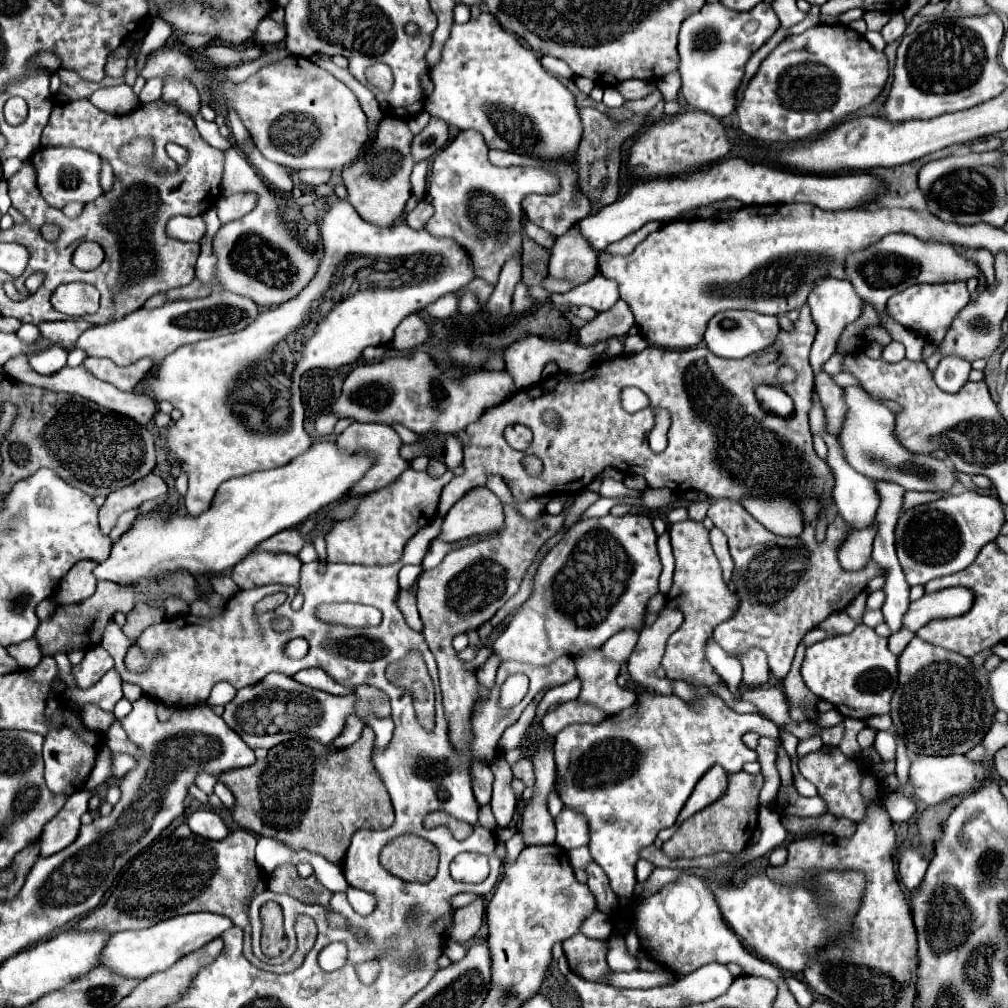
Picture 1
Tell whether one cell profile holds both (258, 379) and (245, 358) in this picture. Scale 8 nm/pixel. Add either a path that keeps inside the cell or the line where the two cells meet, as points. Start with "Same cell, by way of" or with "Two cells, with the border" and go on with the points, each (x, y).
Same cell, by way of (255, 369)

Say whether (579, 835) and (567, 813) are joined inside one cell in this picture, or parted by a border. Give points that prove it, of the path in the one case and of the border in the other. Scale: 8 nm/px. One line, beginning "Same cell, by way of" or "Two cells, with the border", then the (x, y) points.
Same cell, by way of (569, 828)

